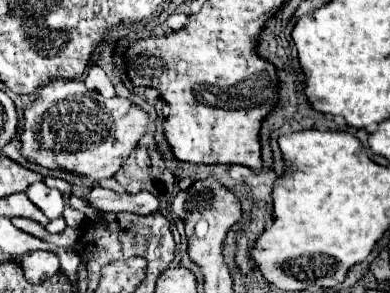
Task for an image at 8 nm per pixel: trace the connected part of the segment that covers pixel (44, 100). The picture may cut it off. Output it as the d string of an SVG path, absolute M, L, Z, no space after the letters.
M52 81L26 105L20 133L20 153L26 161L64 169L92 181L116 175L122 161L132 153L148 125L148 113L122 97L102 97L86 89L82 81Z

